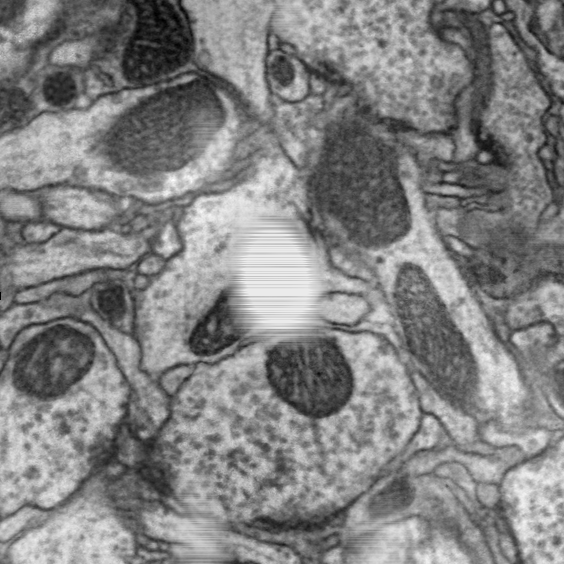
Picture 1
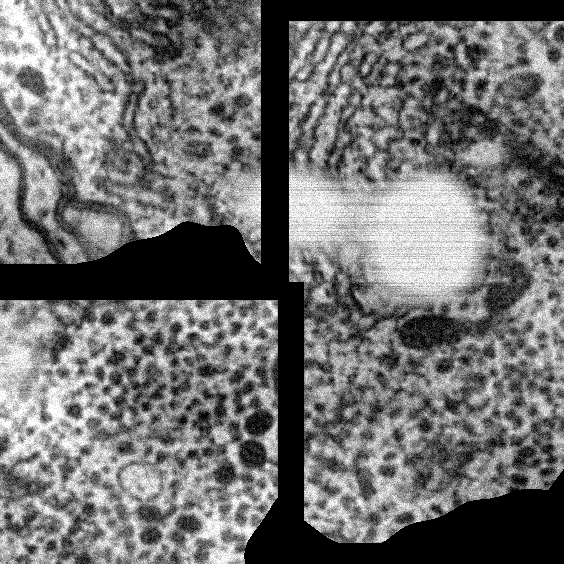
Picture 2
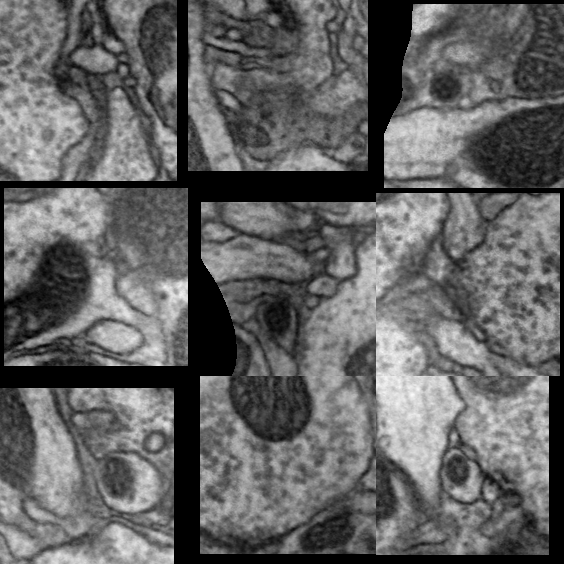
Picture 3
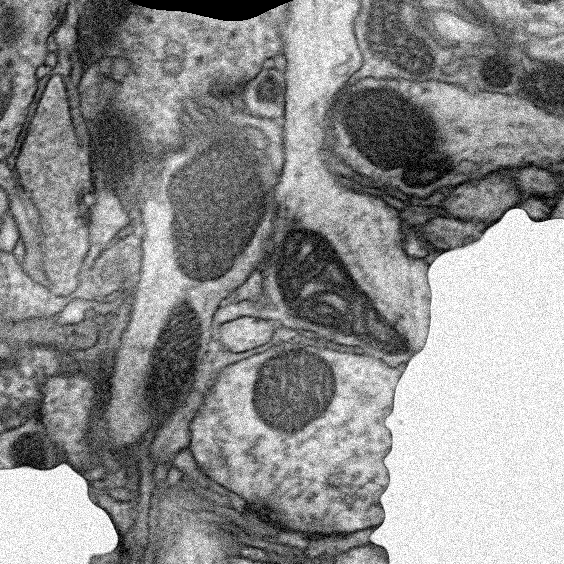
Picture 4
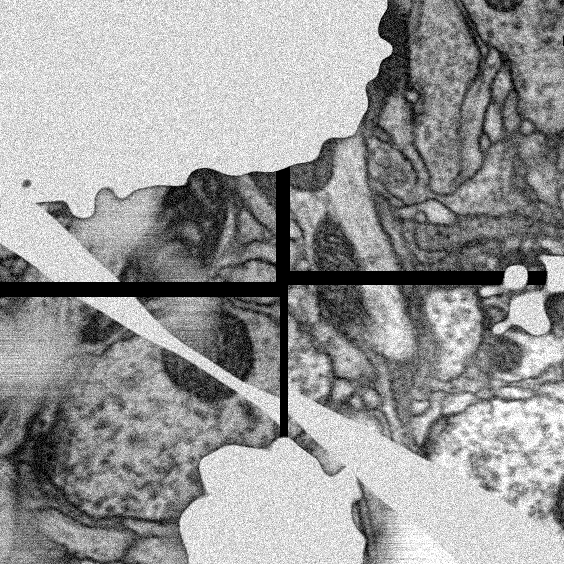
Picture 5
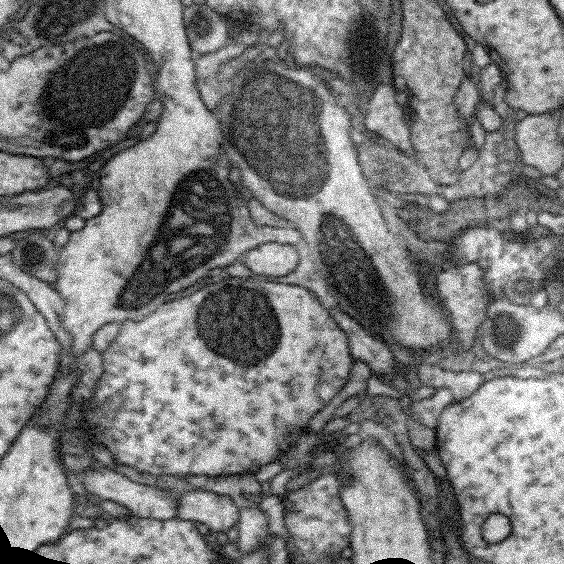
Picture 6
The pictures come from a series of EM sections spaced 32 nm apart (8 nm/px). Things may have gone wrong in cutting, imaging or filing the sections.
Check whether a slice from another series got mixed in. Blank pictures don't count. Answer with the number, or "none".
2

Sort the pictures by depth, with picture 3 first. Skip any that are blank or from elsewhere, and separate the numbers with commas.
3, 1, 6, 4, 5

